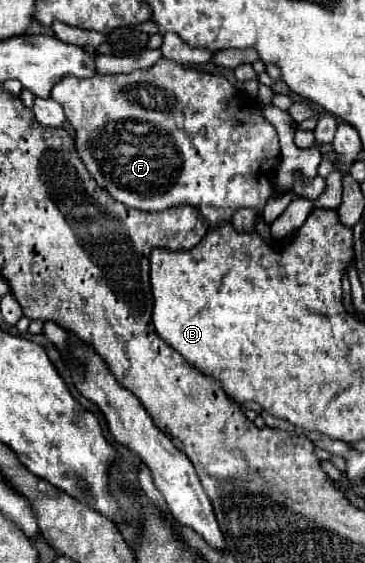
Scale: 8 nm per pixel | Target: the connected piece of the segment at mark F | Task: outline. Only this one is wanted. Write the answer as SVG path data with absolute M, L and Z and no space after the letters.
M160 59L158 63L154 63L148 69L138 69L132 73L122 73L122 75L94 75L92 79L74 79L74 77L66 77L62 81L58 81L54 87L54 91L50 91L50 97L54 101L58 101L64 109L66 121L72 125L74 129L74 141L76 141L76 151L82 157L88 173L94 177L94 181L106 189L116 201L132 207L132 209L140 209L140 211L166 211L170 207L176 205L192 205L194 209L198 209L202 213L202 217L208 221L210 227L214 227L220 221L230 221L230 217L242 209L242 207L250 207L254 211L262 211L268 203L268 199L278 191L276 185L276 173L278 167L282 163L280 157L280 145L278 145L278 133L274 129L272 123L268 123L264 119L264 115L252 107L252 101L246 99L242 95L242 91L238 87L234 87L226 77L222 75L212 75L212 73L202 73L198 69L192 67L184 67L184 65L176 65L172 61Z

